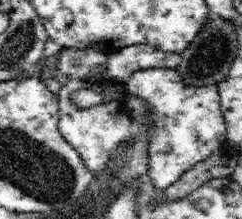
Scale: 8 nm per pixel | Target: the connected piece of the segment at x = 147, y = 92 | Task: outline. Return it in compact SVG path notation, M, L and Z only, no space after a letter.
M157 67L135 70L126 82L126 90L149 104L148 112L154 123L149 137L147 173L156 190L165 190L189 168L226 144L226 122L216 84L191 86L181 80L176 68Z

